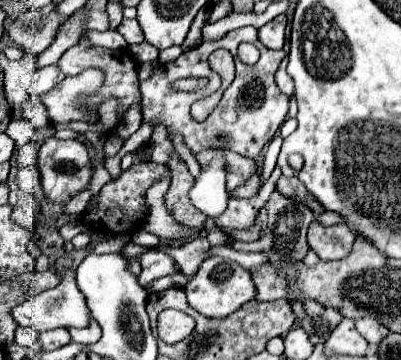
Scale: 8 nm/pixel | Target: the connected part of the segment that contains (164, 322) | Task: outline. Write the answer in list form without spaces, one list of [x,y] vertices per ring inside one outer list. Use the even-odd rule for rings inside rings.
[[[164,309],[158,315],[158,337],[164,343],[176,343],[194,329],[194,319],[178,309]]]

